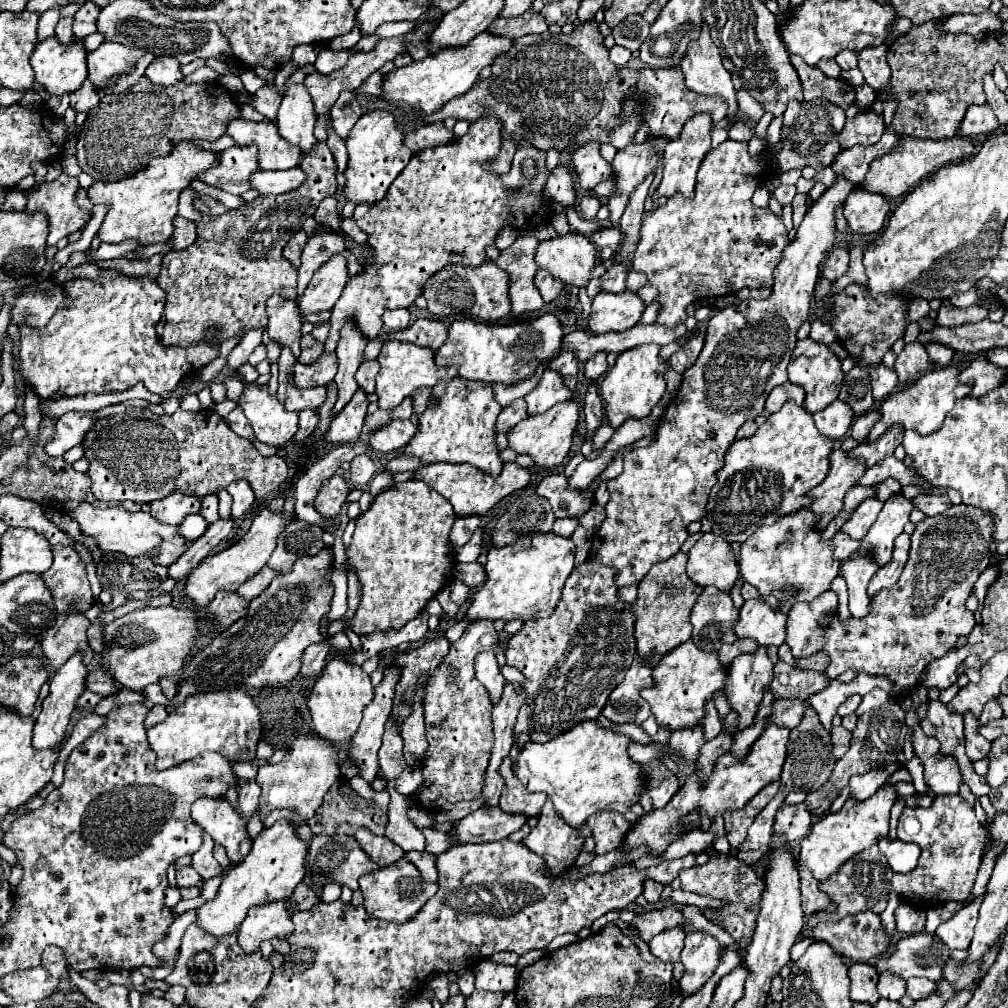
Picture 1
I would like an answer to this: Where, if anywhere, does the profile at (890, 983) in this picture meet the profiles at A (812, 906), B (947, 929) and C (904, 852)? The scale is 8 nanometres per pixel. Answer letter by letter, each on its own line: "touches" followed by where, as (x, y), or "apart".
A: apart
B: apart
C: apart

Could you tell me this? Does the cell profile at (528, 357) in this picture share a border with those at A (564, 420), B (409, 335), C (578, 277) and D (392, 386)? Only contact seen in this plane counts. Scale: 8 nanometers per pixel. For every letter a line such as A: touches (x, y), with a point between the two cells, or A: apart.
A: apart
B: touches (446, 338)
C: apart
D: touches (444, 365)

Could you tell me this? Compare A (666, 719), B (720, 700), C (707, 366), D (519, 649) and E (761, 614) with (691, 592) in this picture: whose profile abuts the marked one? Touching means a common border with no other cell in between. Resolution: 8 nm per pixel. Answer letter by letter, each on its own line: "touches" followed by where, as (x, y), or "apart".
A: touches (674, 648)
B: apart
C: touches (655, 564)
D: touches (634, 628)
E: apart

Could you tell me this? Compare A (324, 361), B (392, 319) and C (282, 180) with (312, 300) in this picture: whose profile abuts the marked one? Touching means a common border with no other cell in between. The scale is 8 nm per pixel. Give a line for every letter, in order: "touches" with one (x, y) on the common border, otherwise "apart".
A: apart
B: apart
C: apart

